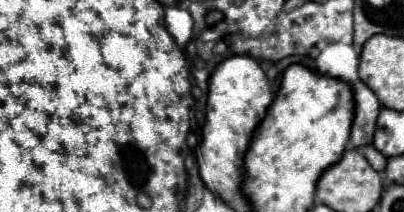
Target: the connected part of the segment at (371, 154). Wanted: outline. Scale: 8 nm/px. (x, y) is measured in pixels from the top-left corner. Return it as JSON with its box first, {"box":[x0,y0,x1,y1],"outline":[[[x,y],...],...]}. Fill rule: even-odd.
{"box":[364,145,387,171],"outline":[[[372,145],[366,147],[364,154],[373,169],[375,169],[376,171],[383,171],[385,169],[387,159]]]}

